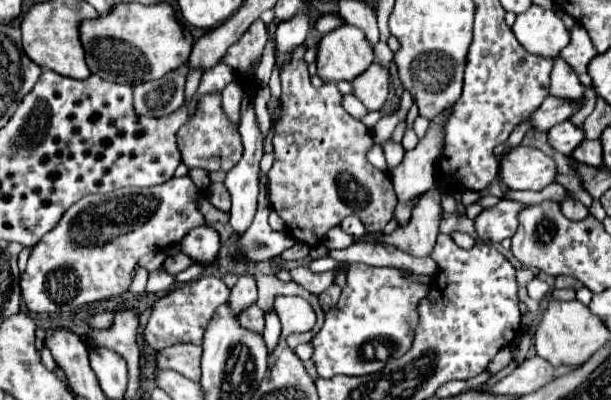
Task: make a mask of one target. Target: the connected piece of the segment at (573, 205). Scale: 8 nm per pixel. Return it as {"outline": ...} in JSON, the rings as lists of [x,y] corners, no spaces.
{"outline":[[[566,198],[560,206],[562,206],[562,214],[566,218],[570,218],[570,220],[582,220],[582,218],[586,218],[590,214],[588,208],[582,202],[574,200],[574,198]]]}

